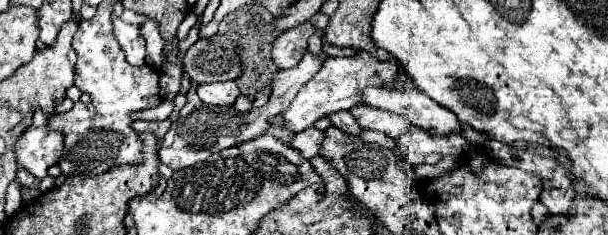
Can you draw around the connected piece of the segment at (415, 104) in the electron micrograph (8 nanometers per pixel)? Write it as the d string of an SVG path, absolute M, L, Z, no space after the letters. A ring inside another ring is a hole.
M372 86L372 88L364 88L360 92L360 98L362 104L368 106L376 104L372 108L382 108L388 112L402 114L414 126L420 126L434 136L448 136L460 130L458 118L450 110L442 108L440 104L434 104L434 100L430 100L420 90L390 90L386 86L380 88Z

